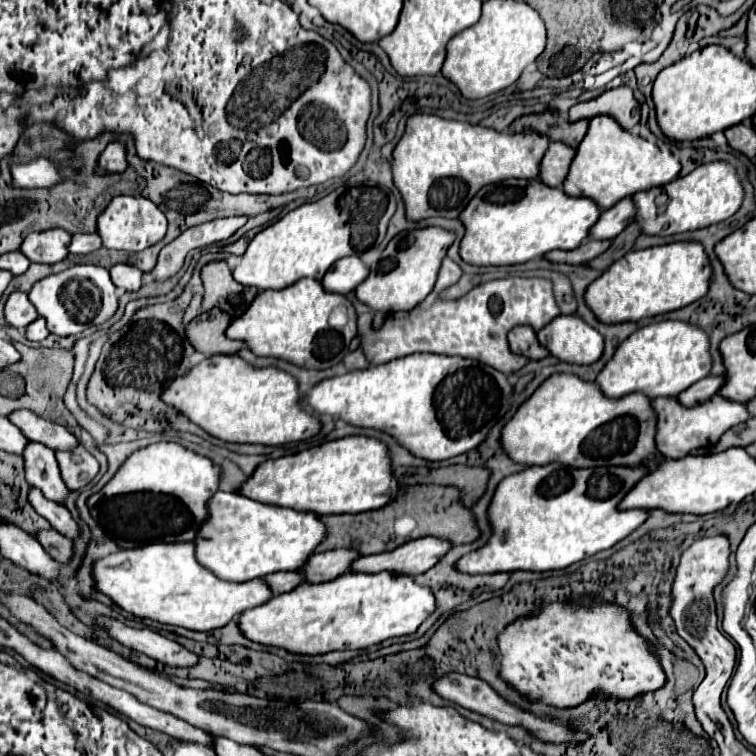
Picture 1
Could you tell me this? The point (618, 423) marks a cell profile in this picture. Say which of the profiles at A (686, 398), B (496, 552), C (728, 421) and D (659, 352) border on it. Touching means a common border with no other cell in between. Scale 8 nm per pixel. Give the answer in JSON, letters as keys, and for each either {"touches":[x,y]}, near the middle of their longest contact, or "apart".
{"A":"apart","B":{"touches":[584,467]},"C":{"touches":[656,423]},"D":{"touches":[622,395]}}

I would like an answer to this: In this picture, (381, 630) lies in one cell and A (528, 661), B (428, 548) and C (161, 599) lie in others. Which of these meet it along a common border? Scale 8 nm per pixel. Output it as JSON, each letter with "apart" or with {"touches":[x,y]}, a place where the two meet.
{"A":"apart","B":{"touches":[382,571]},"C":{"touches":[255,606]}}

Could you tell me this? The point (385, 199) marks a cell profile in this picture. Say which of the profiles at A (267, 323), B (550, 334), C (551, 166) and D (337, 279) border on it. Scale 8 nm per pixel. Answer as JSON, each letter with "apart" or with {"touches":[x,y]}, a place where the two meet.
{"A":{"touches":[292,283]},"B":"apart","C":"apart","D":{"touches":[336,261]}}

